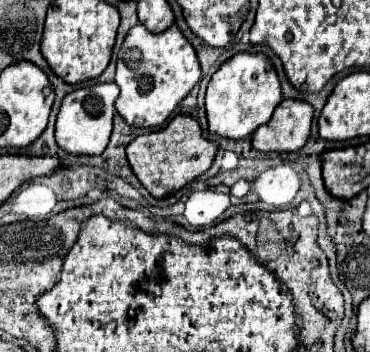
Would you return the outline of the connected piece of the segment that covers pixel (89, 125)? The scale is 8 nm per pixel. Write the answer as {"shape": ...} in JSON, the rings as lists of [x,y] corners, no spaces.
{"shape":[[[97,83],[69,93],[61,103],[55,123],[57,145],[71,155],[101,155],[109,143],[113,115],[115,115],[113,103],[117,95],[119,95],[119,87],[115,83]]]}

